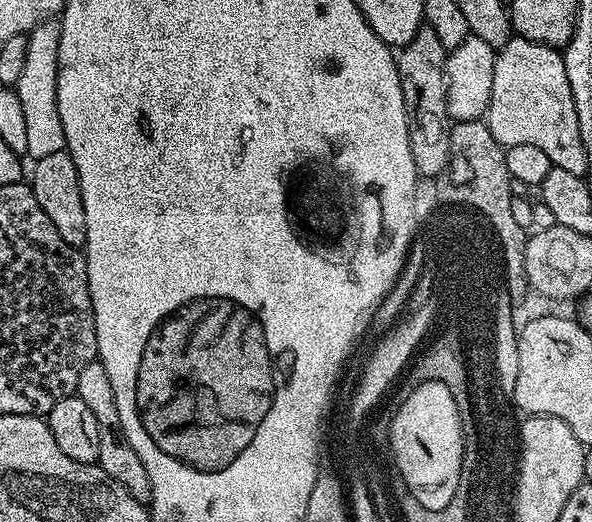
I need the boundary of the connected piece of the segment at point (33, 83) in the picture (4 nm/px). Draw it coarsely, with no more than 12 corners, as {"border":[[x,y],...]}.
{"border":[[62,21],[26,36],[16,85],[31,161],[66,151],[58,109]]}

